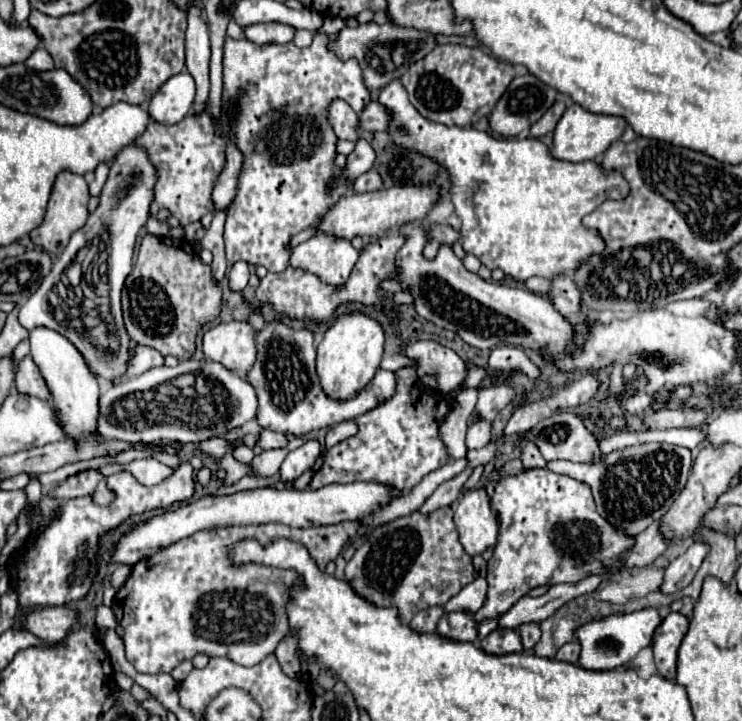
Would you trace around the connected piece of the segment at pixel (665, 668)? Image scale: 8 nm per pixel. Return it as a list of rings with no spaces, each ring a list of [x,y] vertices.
[[[668,613],[662,621],[662,625],[656,629],[654,635],[654,661],[658,667],[658,673],[666,679],[676,677],[676,659],[678,659],[678,647],[688,631],[688,619],[682,613]]]

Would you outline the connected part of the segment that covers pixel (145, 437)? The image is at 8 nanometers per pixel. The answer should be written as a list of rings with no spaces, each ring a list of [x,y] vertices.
[[[180,361],[176,367],[156,367],[152,371],[146,371],[144,375],[136,377],[136,379],[126,379],[118,385],[114,385],[112,389],[108,389],[108,393],[104,393],[100,397],[100,419],[98,419],[98,435],[102,439],[120,439],[120,441],[128,441],[128,443],[154,443],[158,439],[172,439],[172,441],[180,441],[180,443],[198,443],[204,441],[208,437],[214,435],[222,435],[232,427],[242,427],[244,423],[252,421],[256,417],[256,393],[252,391],[252,385],[248,381],[244,381],[242,377],[230,373],[226,367],[220,367],[220,363],[208,363],[208,361]]]

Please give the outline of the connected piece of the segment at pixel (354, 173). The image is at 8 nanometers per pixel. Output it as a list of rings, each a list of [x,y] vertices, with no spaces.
[[[358,139],[354,151],[346,157],[346,167],[342,169],[342,181],[354,181],[356,177],[360,177],[362,173],[370,171],[374,165],[376,153],[372,151],[370,143],[366,139]]]

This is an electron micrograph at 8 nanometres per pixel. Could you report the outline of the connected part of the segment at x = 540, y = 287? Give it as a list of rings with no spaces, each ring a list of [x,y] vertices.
[[[530,277],[530,279],[518,281],[518,283],[522,283],[526,289],[530,289],[530,291],[534,291],[534,293],[546,295],[546,293],[550,291],[550,281],[544,279],[544,277]]]

